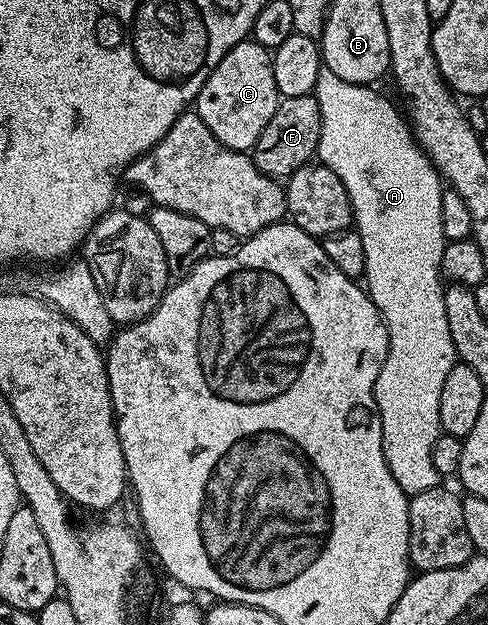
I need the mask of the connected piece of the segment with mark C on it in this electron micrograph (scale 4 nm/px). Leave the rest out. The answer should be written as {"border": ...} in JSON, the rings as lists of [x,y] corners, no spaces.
{"border":[[[248,37],[228,49],[224,61],[220,61],[220,65],[212,69],[208,81],[204,81],[196,100],[196,110],[220,145],[233,151],[249,152],[256,145],[264,125],[272,121],[272,113],[276,113],[280,102],[276,77],[272,73],[273,64],[271,48]]]}

